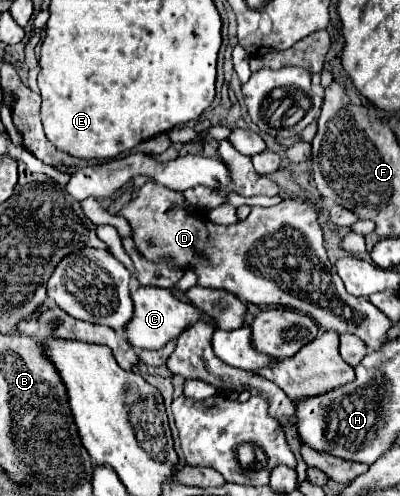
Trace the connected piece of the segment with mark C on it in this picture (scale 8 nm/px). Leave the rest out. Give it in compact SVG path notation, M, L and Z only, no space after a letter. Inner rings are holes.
M140 286L138 290L130 292L132 302L134 302L134 318L130 320L130 326L126 326L126 340L134 346L134 348L146 348L146 350L160 350L166 346L168 340L178 338L180 332L194 324L196 320L206 320L210 324L212 318L206 316L204 312L200 312L198 308L180 302L176 296L170 296L170 290L158 288L158 286Z

